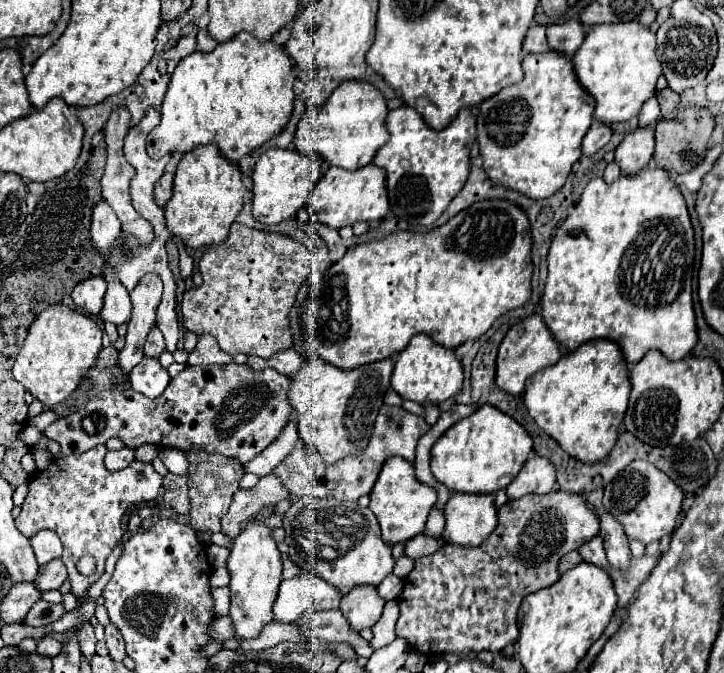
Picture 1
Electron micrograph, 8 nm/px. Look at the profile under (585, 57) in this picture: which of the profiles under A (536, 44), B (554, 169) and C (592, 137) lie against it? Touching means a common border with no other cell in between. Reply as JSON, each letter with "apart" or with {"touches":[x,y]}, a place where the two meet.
{"A":"apart","B":{"touches":[583,88]},"C":{"touches":[603,123]}}

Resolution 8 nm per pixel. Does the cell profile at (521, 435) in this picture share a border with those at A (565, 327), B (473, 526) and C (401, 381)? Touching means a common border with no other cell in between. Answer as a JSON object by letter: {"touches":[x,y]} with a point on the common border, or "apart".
{"A":"apart","B":{"touches":[472,493]},"C":"apart"}

